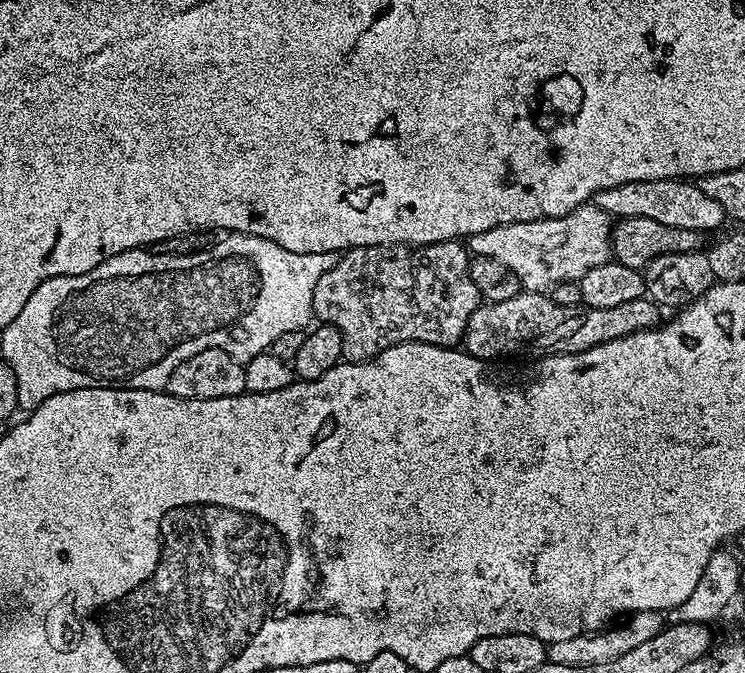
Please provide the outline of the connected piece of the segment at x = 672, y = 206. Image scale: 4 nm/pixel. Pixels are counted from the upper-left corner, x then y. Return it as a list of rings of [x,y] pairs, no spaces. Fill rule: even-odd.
[[[688,178],[651,180],[650,182],[626,182],[610,190],[602,190],[594,197],[594,203],[613,218],[654,218],[665,226],[678,226],[682,230],[698,230],[711,234],[715,228],[726,224],[722,206],[704,194],[699,183]]]

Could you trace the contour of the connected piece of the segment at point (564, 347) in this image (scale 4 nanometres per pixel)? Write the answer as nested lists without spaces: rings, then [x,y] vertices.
[[[521,290],[506,302],[481,303],[470,316],[464,331],[463,351],[479,360],[492,362],[495,356],[561,356],[571,352],[585,352],[602,342],[626,338],[635,332],[657,327],[661,323],[661,309],[655,300],[641,298],[622,302],[622,306],[590,308],[587,306],[562,306],[544,292]]]

